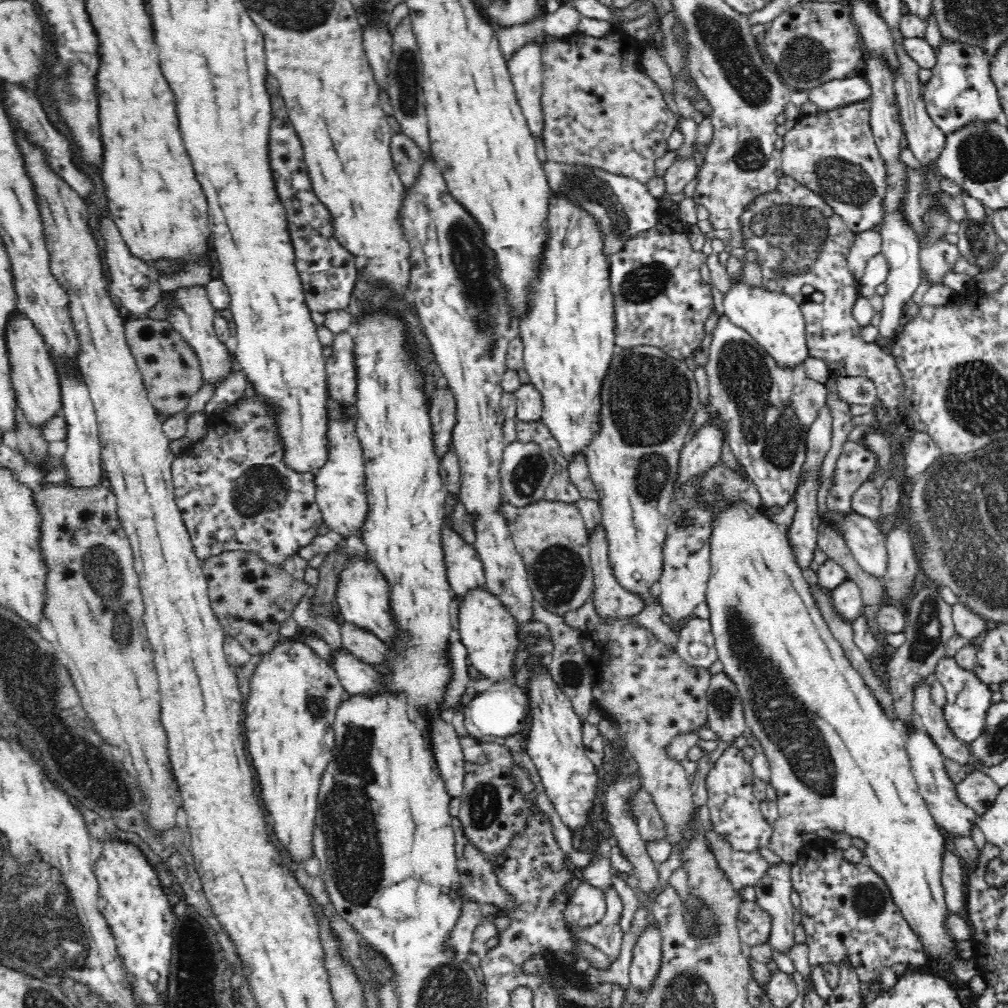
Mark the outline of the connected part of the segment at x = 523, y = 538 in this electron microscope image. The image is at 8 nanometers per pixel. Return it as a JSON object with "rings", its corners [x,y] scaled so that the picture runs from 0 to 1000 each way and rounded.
{"rings":[[[541,494],[518,503],[508,525],[508,533],[525,568],[533,600],[554,612],[563,611],[580,602],[589,582],[587,544],[573,503]]]}

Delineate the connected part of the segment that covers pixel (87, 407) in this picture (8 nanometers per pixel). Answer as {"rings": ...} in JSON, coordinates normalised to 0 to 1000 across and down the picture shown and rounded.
{"rings":[[[60,373],[60,377],[62,378],[62,402],[64,409],[63,412],[64,413],[64,418],[66,419],[66,445],[62,454],[64,460],[64,469],[66,470],[67,475],[69,477],[72,477],[73,481],[97,480],[104,477],[104,473],[101,471],[101,464],[99,463],[100,440],[98,438],[98,427],[96,424],[97,418],[86,386],[86,381],[76,379],[64,379],[64,377],[63,377],[63,373]]]}

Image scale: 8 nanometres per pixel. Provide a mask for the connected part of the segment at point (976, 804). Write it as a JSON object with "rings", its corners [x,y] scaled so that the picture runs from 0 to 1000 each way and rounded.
{"rings":[[[966,759],[966,764],[947,778],[951,793],[969,809],[974,810],[987,796],[992,781],[976,762]]]}

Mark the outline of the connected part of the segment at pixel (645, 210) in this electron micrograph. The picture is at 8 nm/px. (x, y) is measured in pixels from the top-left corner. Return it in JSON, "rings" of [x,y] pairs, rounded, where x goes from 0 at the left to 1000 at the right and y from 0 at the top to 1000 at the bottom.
{"rings":[[[543,159],[539,162],[543,178],[547,187],[550,199],[562,198],[563,202],[569,202],[575,210],[581,210],[589,217],[589,224],[593,225],[597,235],[597,253],[605,257],[608,252],[613,252],[621,246],[621,241],[631,233],[645,228],[654,220],[655,209],[652,197],[645,193],[645,189],[637,180],[628,175],[617,175],[616,173],[603,171],[599,167],[593,167],[588,163],[565,163],[563,161],[548,161]]]}

